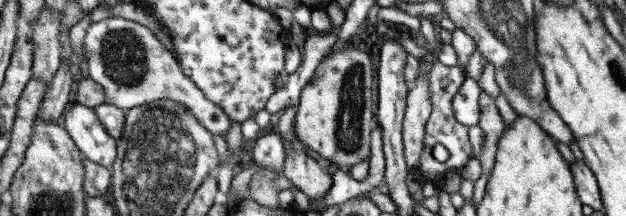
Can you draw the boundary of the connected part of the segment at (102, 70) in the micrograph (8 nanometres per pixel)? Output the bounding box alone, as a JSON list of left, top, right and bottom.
[84,17,231,138]

